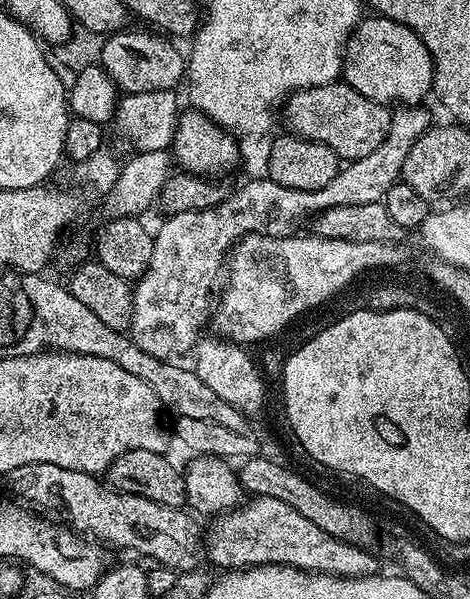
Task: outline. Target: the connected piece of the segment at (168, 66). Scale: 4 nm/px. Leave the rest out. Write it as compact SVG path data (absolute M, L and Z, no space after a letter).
M125 28L123 31L104 37L99 64L104 66L112 82L121 94L141 93L142 91L175 90L176 84L186 77L186 57L175 49L167 36L143 28Z

